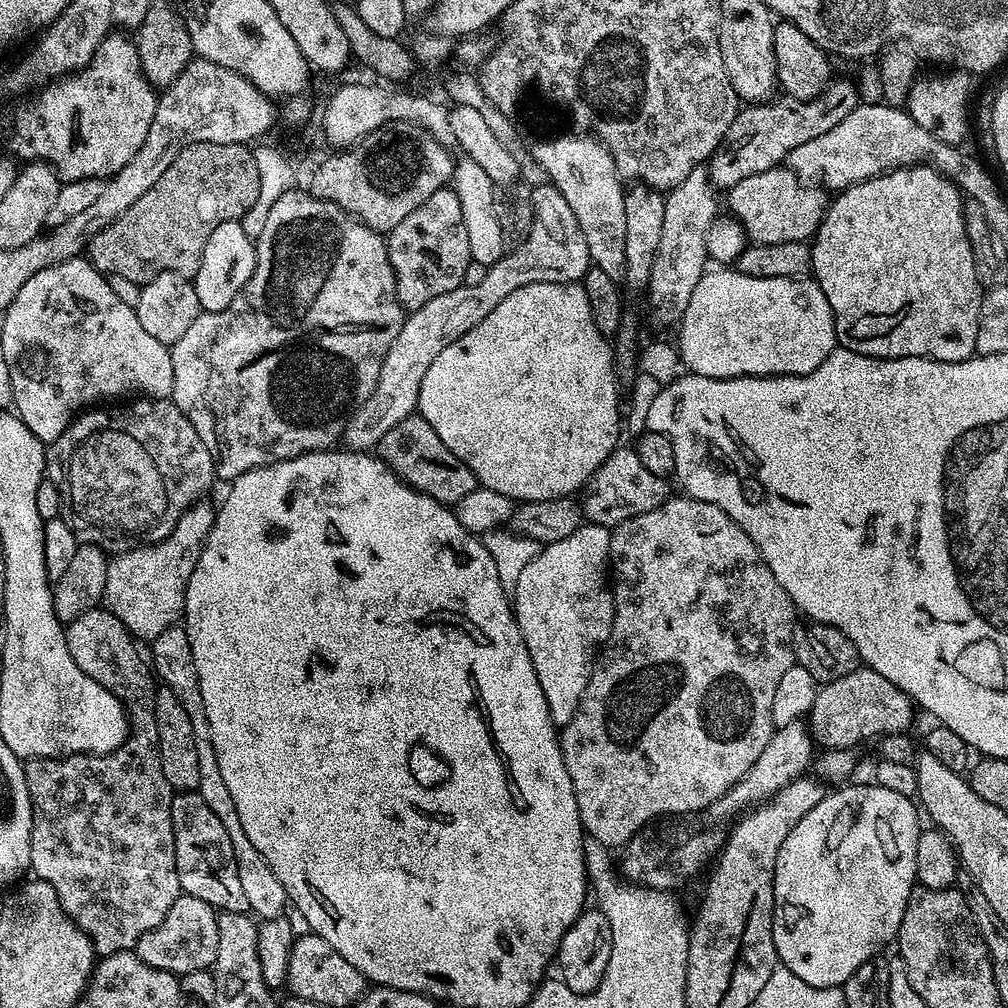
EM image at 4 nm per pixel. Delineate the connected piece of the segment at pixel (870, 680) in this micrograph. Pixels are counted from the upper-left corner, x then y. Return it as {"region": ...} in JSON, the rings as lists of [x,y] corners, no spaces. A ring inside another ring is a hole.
{"region":[[[861,666],[846,678],[823,685],[814,698],[814,706],[806,717],[812,739],[821,749],[855,749],[863,740],[875,741],[882,736],[907,733],[912,724],[914,702],[894,682],[882,678],[873,668]]]}

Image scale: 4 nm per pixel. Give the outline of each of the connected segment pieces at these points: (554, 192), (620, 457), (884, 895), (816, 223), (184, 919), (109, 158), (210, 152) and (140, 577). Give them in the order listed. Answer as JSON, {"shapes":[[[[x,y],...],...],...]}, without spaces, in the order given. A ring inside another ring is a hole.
{"shapes":[[[[550,182],[532,188],[532,201],[534,202],[534,222],[530,234],[519,246],[501,256],[497,264],[487,265],[485,272],[488,273],[477,284],[468,282],[450,290],[450,294],[438,294],[438,298],[430,298],[426,306],[411,309],[405,315],[402,330],[398,330],[398,338],[394,338],[394,346],[390,346],[382,362],[378,382],[370,398],[363,401],[348,417],[342,437],[345,449],[354,452],[368,452],[375,449],[381,438],[391,428],[398,426],[402,418],[413,415],[420,402],[422,378],[426,378],[426,370],[430,370],[434,358],[438,358],[438,354],[442,354],[442,350],[446,350],[450,342],[458,342],[462,334],[474,330],[474,326],[478,326],[478,322],[482,322],[482,318],[486,318],[486,314],[490,314],[490,310],[494,310],[494,306],[498,306],[502,298],[510,298],[514,290],[531,284],[574,284],[583,281],[592,264],[592,259],[588,253],[586,238],[582,236],[582,226],[578,226],[578,218],[574,218],[574,210],[570,210],[570,202],[566,202],[566,198],[562,198],[562,194]]],[[[617,447],[610,458],[598,466],[596,473],[582,489],[582,516],[587,523],[611,530],[638,514],[661,508],[670,498],[669,481],[665,477],[650,474],[650,470],[646,470],[646,466],[642,466],[638,459],[635,447],[624,447]]],[[[875,782],[851,784],[829,791],[822,798],[822,802],[818,802],[818,806],[814,806],[814,810],[810,810],[810,814],[806,814],[802,818],[802,822],[798,822],[798,826],[794,826],[794,830],[790,830],[790,834],[786,834],[786,842],[782,842],[782,846],[778,850],[774,870],[772,933],[774,934],[776,955],[783,967],[790,969],[795,976],[802,978],[802,982],[815,988],[840,988],[850,978],[850,974],[854,974],[854,970],[858,970],[858,966],[862,966],[862,962],[873,959],[879,953],[876,951],[886,947],[891,940],[893,943],[900,935],[900,923],[904,917],[910,894],[913,888],[917,887],[914,854],[922,831],[922,823],[920,824],[919,818],[916,817],[917,805],[909,797],[894,794],[894,790],[886,790]]],[[[788,166],[771,168],[762,174],[742,178],[727,189],[727,211],[744,227],[745,237],[758,244],[808,242],[815,237],[830,203],[825,189],[800,179]]],[[[181,894],[174,906],[170,906],[170,912],[162,918],[162,922],[138,938],[134,949],[136,957],[146,962],[146,966],[154,966],[165,974],[172,975],[173,972],[176,978],[211,969],[218,952],[219,924],[217,909],[202,902],[202,898]]],[[[109,34],[86,67],[71,75],[53,79],[33,96],[36,97],[26,101],[12,120],[11,155],[21,156],[21,161],[24,162],[44,161],[52,167],[61,181],[67,182],[99,180],[122,170],[122,166],[126,166],[126,162],[130,162],[134,154],[138,154],[142,142],[146,142],[150,122],[154,122],[158,92],[140,70],[135,43],[124,36]]],[[[198,142],[186,146],[178,158],[170,162],[166,174],[162,174],[162,178],[158,178],[158,182],[154,182],[154,186],[150,186],[150,190],[146,190],[146,194],[142,194],[142,198],[138,198],[126,214],[122,214],[122,218],[106,226],[106,230],[99,232],[88,243],[87,259],[105,276],[126,278],[141,286],[149,284],[163,272],[194,278],[198,274],[198,266],[202,266],[202,254],[206,250],[206,242],[210,242],[210,234],[214,234],[222,222],[242,219],[246,210],[250,210],[250,206],[257,201],[259,186],[258,162],[254,162],[251,147],[218,142]],[[202,176],[204,180],[206,176],[212,176],[216,180],[216,188],[198,188],[198,184],[202,184]],[[190,198],[196,198],[192,200],[192,214],[184,214],[184,218],[188,218],[184,220],[186,226],[176,232],[170,222],[166,222],[172,214],[164,216],[164,206],[178,204],[178,200],[190,206]]],[[[204,503],[190,505],[164,541],[145,543],[144,548],[132,548],[109,559],[103,603],[141,641],[155,640],[162,630],[173,627],[183,617],[190,574],[194,574],[200,551],[216,521],[216,508]]]]}

